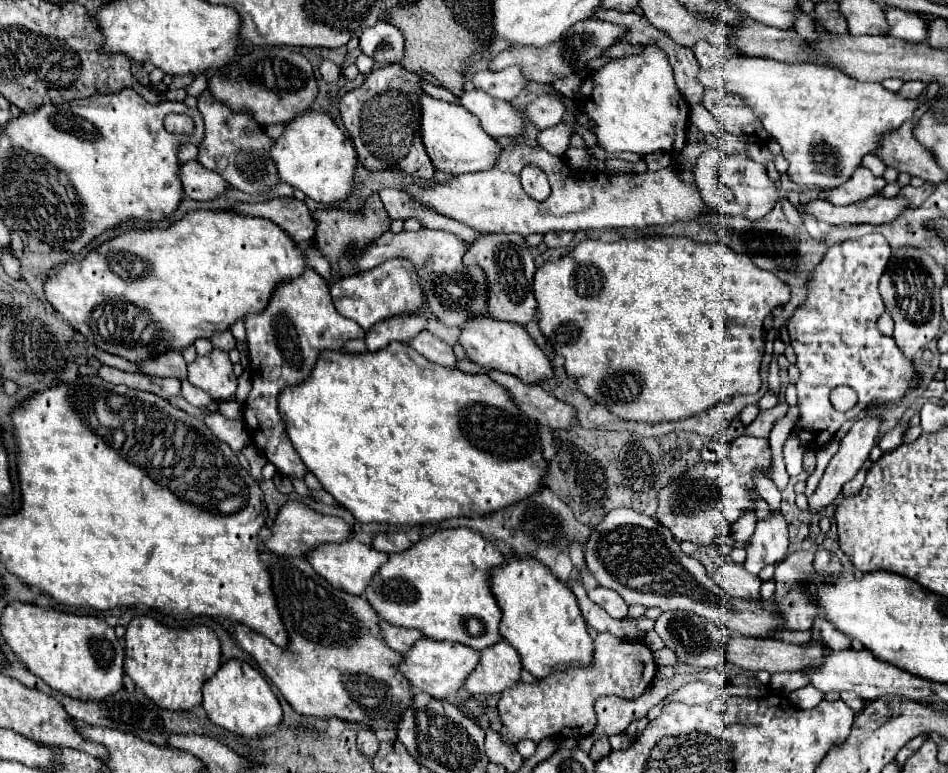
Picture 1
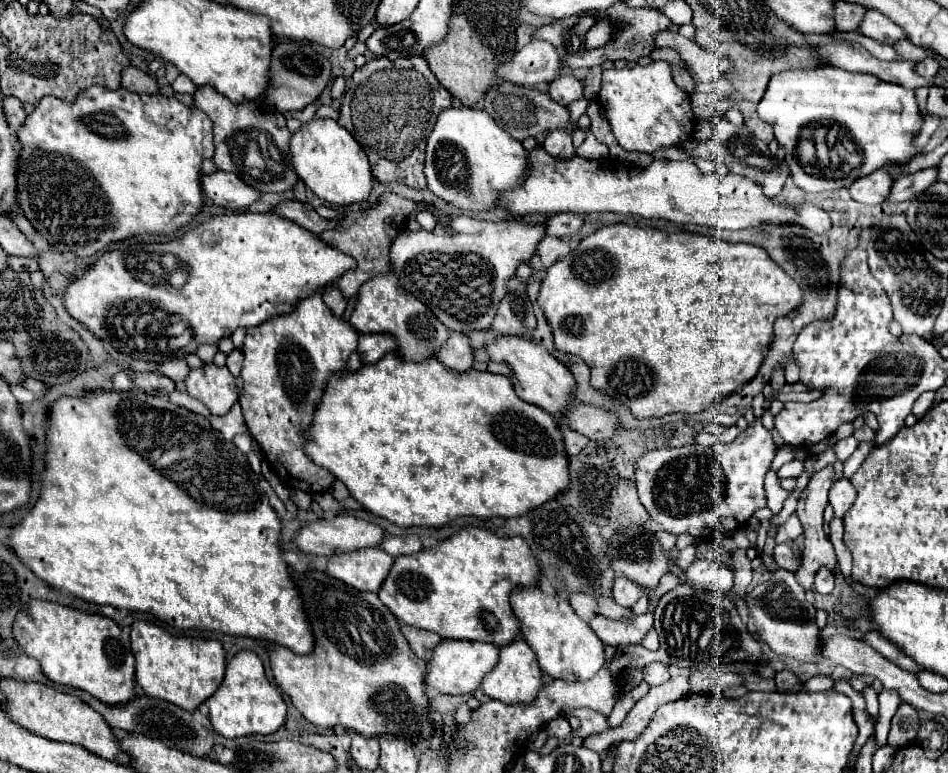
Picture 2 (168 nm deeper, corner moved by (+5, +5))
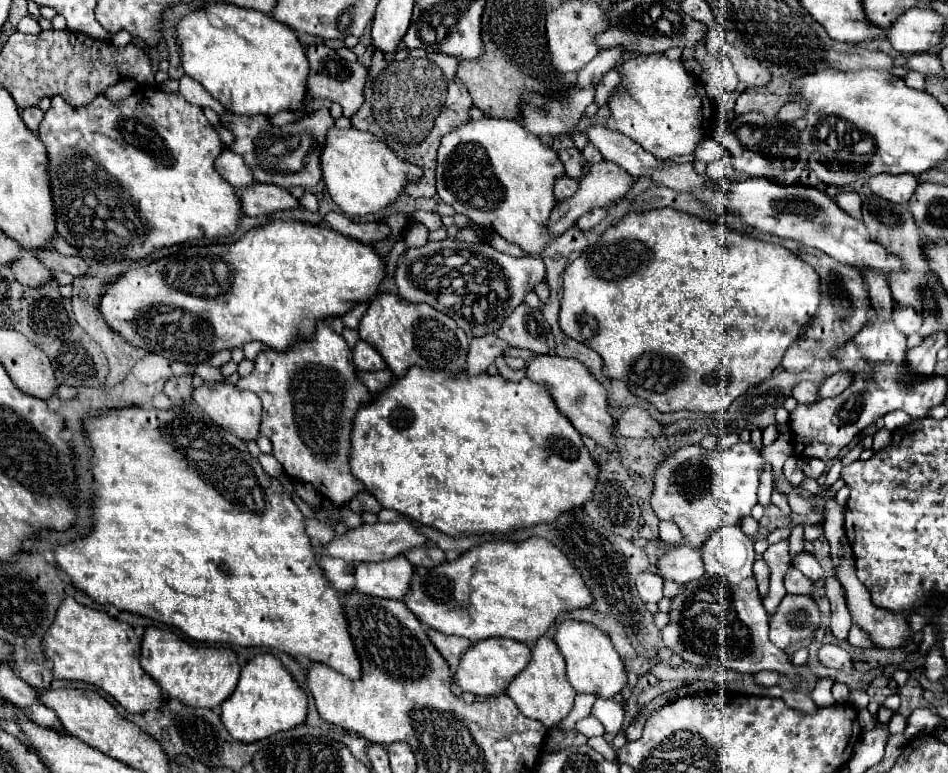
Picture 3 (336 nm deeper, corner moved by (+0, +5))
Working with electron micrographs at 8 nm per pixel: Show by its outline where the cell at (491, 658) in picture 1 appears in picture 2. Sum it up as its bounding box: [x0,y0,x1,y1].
[481,639,543,705]

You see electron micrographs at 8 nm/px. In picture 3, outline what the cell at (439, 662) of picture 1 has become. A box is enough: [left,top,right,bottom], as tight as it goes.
[454,639,530,697]

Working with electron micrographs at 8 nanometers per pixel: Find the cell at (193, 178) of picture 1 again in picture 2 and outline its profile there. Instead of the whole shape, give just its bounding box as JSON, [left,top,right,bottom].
[203,171,261,211]

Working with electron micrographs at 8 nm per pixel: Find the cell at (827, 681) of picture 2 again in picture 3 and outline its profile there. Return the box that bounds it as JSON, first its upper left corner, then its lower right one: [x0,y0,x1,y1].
[832,681,850,703]

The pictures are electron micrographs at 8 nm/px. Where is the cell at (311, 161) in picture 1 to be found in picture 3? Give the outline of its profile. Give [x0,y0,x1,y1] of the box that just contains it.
[320,127,422,215]

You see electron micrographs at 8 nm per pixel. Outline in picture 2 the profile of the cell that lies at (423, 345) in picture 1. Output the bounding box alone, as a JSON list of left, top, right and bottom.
[437,331,475,373]

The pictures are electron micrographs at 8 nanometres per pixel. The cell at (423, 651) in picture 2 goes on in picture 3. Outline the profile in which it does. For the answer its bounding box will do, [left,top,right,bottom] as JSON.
[428,629,472,671]

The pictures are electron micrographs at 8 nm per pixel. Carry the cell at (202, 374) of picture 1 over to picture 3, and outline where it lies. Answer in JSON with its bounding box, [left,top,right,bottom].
[192,381,262,439]

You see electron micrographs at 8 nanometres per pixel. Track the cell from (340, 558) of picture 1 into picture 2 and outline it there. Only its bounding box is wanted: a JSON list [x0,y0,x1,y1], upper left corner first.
[327,547,395,591]

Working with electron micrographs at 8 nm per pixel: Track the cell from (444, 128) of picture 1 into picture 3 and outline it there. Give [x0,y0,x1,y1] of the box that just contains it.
[436,119,564,255]

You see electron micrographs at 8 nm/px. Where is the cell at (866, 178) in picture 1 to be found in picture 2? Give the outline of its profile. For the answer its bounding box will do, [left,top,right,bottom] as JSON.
[849,169,893,205]

